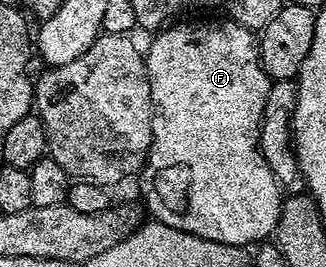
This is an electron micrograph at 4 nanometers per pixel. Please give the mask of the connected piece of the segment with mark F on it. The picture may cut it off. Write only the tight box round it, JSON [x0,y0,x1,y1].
[138,22,282,249]

